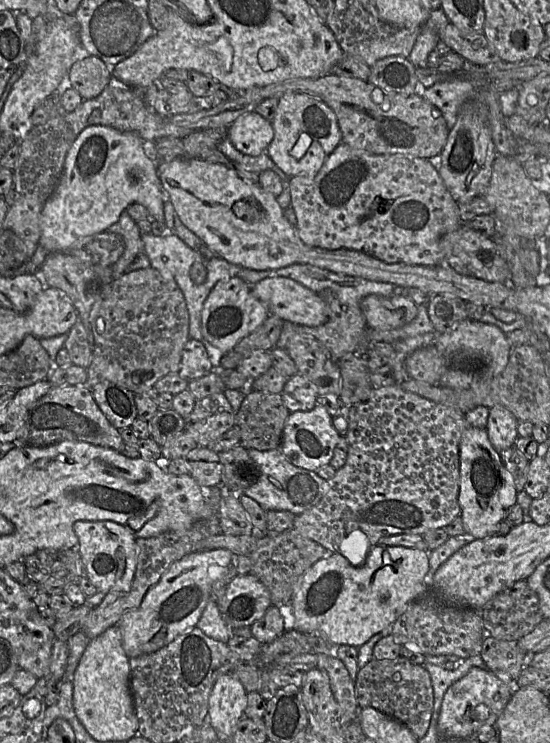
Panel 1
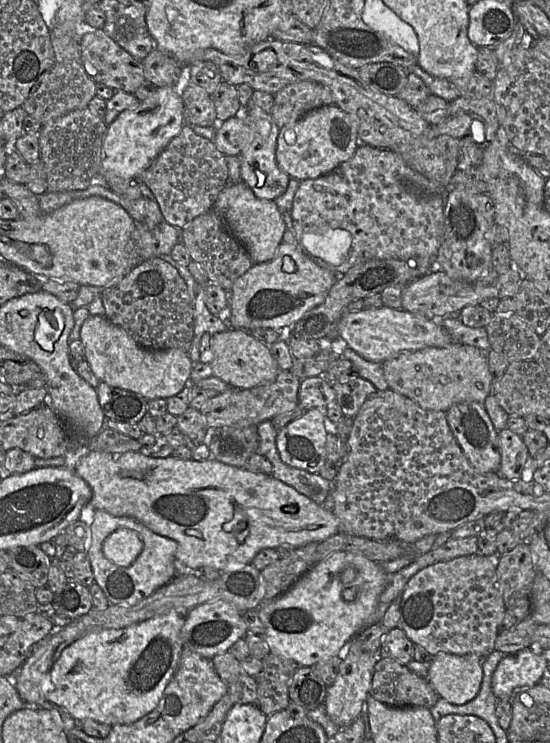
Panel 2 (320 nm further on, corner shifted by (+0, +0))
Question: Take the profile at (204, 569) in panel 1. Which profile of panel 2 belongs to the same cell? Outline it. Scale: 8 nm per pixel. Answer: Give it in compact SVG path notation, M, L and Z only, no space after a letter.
M177 607L165 614L121 629L91 630L67 646L52 666L46 680L46 699L64 708L77 722L92 719L116 725L132 724L158 705L180 662L181 629L191 609Z

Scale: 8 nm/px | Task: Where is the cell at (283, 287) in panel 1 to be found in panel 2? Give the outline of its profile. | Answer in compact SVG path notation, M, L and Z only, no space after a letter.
M387 306L364 308L341 316L336 324L341 347L348 346L366 360L383 363L404 352L428 347L445 347L454 342L438 321L416 315L402 308Z

